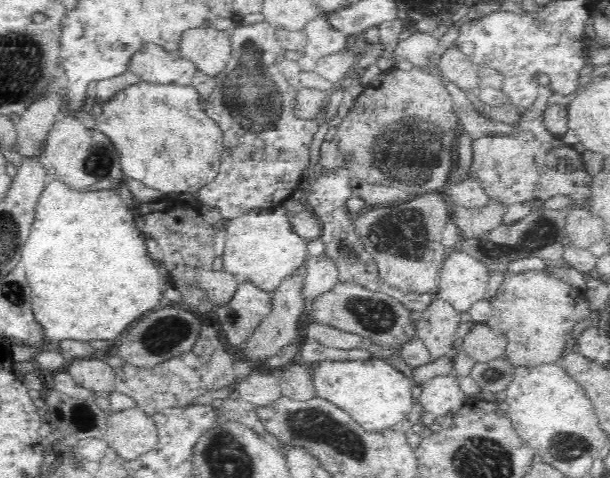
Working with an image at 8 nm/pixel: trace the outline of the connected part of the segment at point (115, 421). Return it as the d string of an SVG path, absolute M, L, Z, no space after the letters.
M138 408L108 414L103 439L126 461L155 448L158 442L153 419Z

